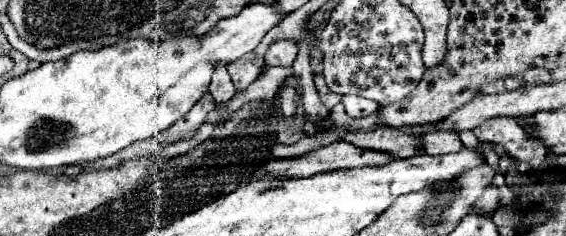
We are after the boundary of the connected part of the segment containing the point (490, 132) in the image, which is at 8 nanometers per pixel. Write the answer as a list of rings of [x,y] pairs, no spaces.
[[[505,117],[493,119],[480,125],[480,131],[474,131],[480,141],[500,143],[514,159],[530,163],[534,169],[546,161],[546,147],[542,143],[532,143],[517,121]]]

